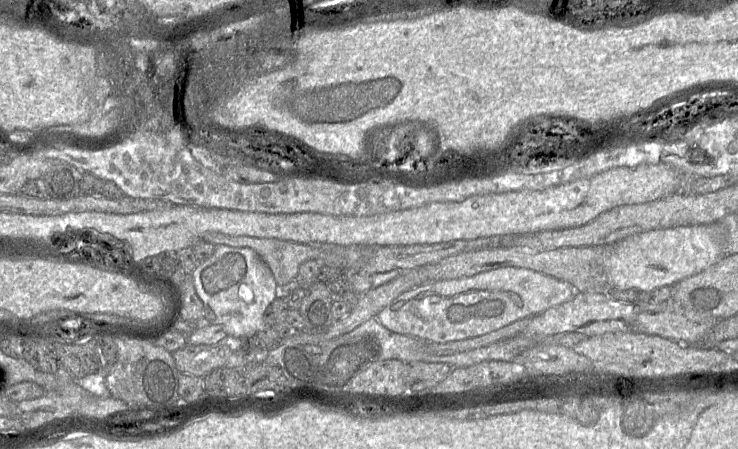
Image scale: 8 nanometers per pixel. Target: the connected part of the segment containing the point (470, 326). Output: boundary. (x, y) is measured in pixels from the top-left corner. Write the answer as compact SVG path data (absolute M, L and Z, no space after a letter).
M504 267L470 277L415 287L390 302L376 316L389 331L438 344L483 336L523 318L561 305L577 291L564 281L526 268Z

